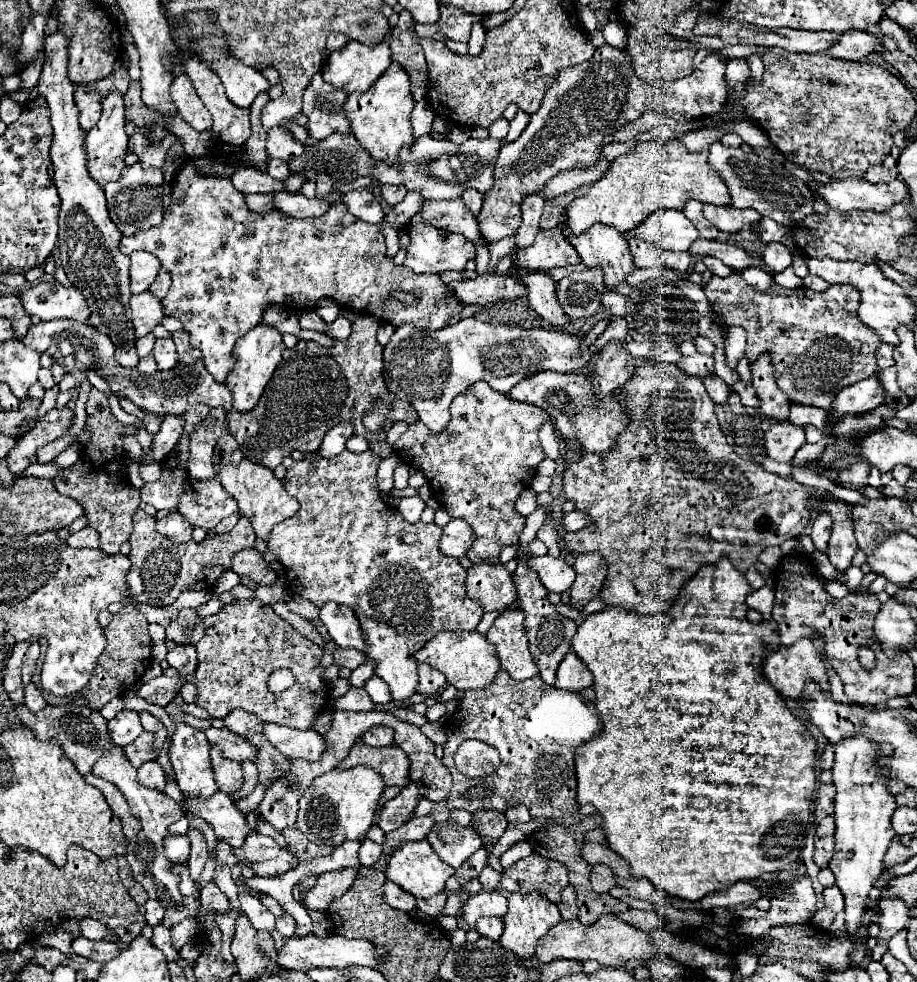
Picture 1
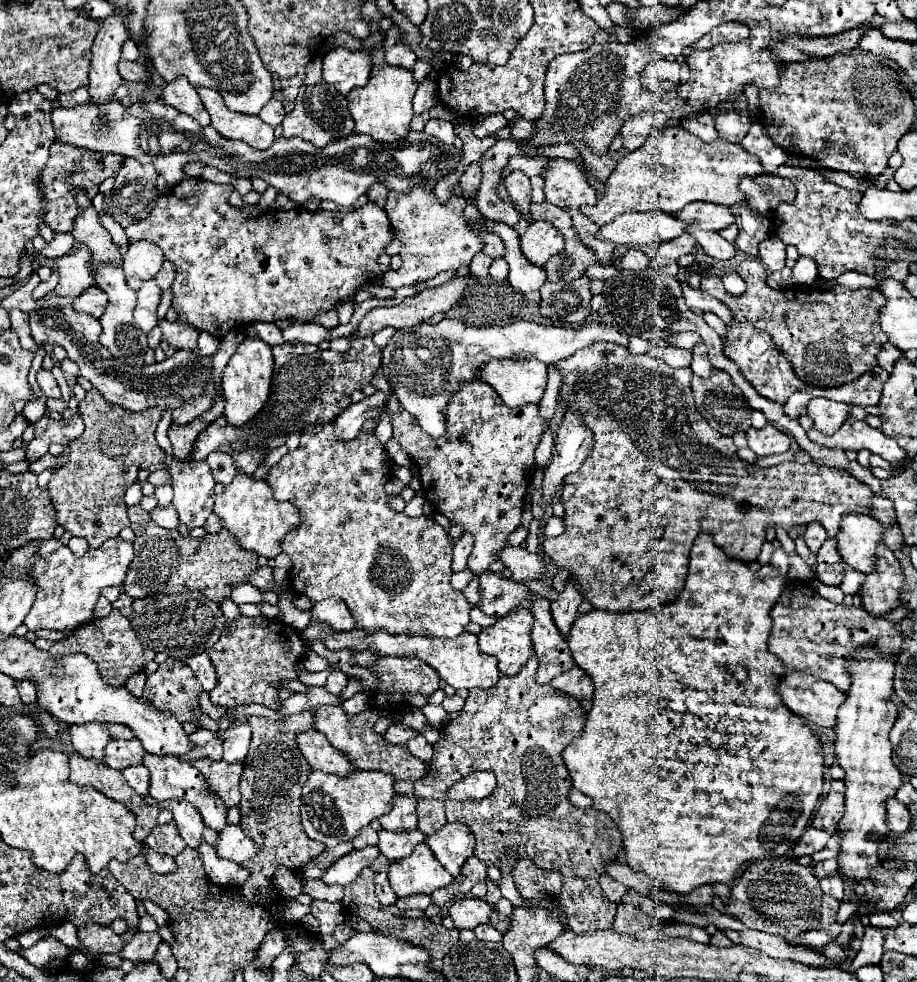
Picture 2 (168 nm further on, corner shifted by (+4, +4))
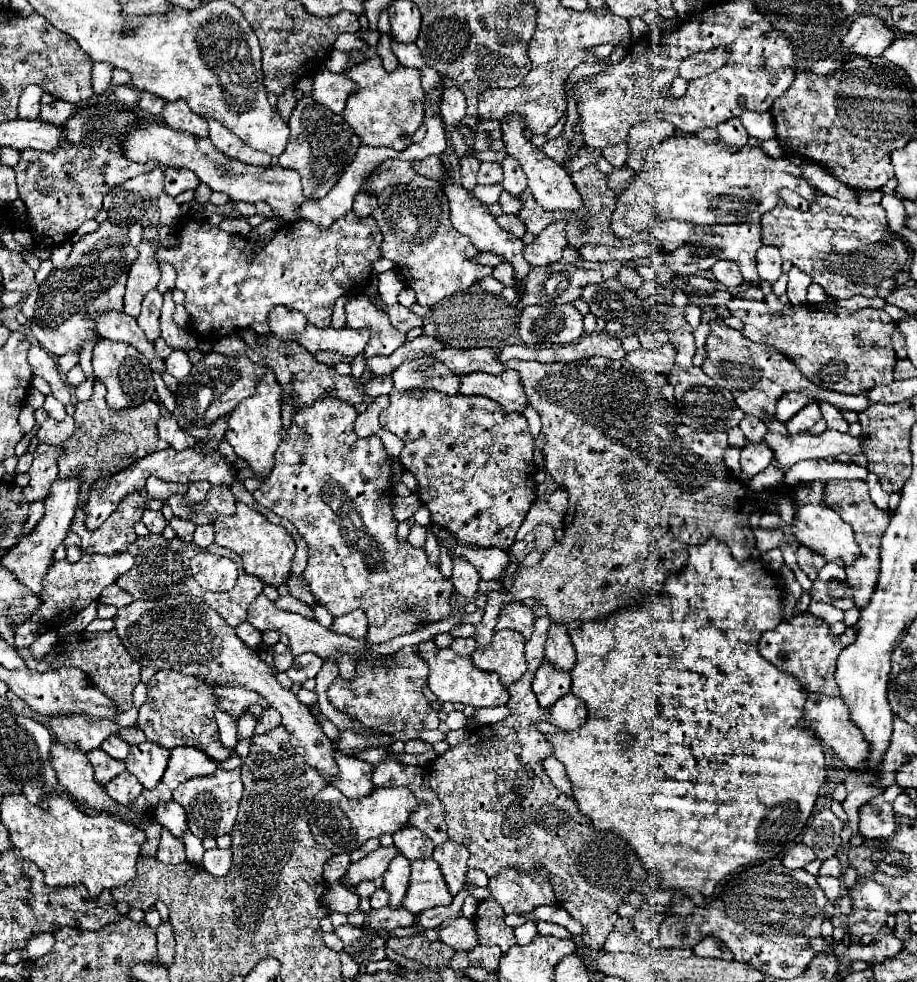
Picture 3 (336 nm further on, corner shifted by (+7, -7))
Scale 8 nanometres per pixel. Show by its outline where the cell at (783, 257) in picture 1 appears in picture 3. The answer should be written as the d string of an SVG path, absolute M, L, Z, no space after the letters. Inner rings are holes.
M761 246L761 250L757 250L757 270L761 280L769 284L777 282L781 276L781 254L777 246Z

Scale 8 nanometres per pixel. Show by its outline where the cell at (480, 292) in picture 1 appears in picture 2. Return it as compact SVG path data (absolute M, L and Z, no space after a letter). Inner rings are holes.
M452 277L450 281L446 281L444 285L440 287L434 287L434 289L426 289L414 297L408 297L404 299L400 305L394 305L394 307L378 307L378 309L370 309L362 321L358 323L356 331L352 335L356 337L364 337L364 335L374 335L376 331L384 329L384 327L414 327L414 325L420 325L422 321L430 319L434 313L446 313L448 309L452 309L452 305L458 303L458 299L462 297L462 293L466 291L468 287L468 277Z

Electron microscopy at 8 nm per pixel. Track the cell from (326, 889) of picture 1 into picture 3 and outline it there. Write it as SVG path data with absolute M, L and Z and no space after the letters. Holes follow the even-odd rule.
M395 846L391 848L377 848L373 852L369 852L365 858L361 858L359 862L351 864L351 868L343 874L341 884L345 886L357 886L363 880L375 880L379 876L383 876L383 872L387 870L389 862L393 856L397 856L399 852L395 850Z

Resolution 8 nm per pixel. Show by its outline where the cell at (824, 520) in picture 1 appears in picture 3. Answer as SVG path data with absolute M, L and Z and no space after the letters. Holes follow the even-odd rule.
M799 546L799 548L797 548L797 564L799 564L799 568L801 568L811 580L815 580L817 574L819 574L819 570L821 570L823 564L825 564L825 558L823 558L821 554L817 554L815 550L807 548L807 546Z

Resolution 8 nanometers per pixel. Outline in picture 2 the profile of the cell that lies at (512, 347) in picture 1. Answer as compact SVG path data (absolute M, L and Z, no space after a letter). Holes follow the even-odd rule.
M442 319L438 325L420 323L416 327L398 329L382 351L382 373L392 391L420 423L420 427L434 437L444 435L444 411L452 393L460 383L478 379L480 367L492 359L538 359L546 365L570 357L574 351L596 341L612 341L628 345L628 335L606 323L582 323L582 327L544 327L536 323L518 321L504 327L468 327L456 319Z

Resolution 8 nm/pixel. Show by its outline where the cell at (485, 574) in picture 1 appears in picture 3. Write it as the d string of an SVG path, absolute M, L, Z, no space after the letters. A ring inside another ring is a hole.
M509 602L509 606L505 604L501 608L495 630L517 630L525 636L525 640L529 640L533 632L533 622L535 622L535 616L529 606L521 602Z

